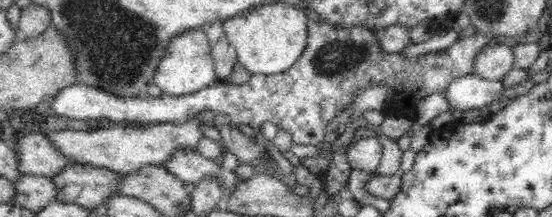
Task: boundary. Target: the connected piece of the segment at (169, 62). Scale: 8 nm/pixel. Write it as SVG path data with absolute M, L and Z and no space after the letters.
M202 29L190 30L172 39L152 80L165 96L187 96L187 94L209 88L210 85L217 82L215 63L207 34Z

